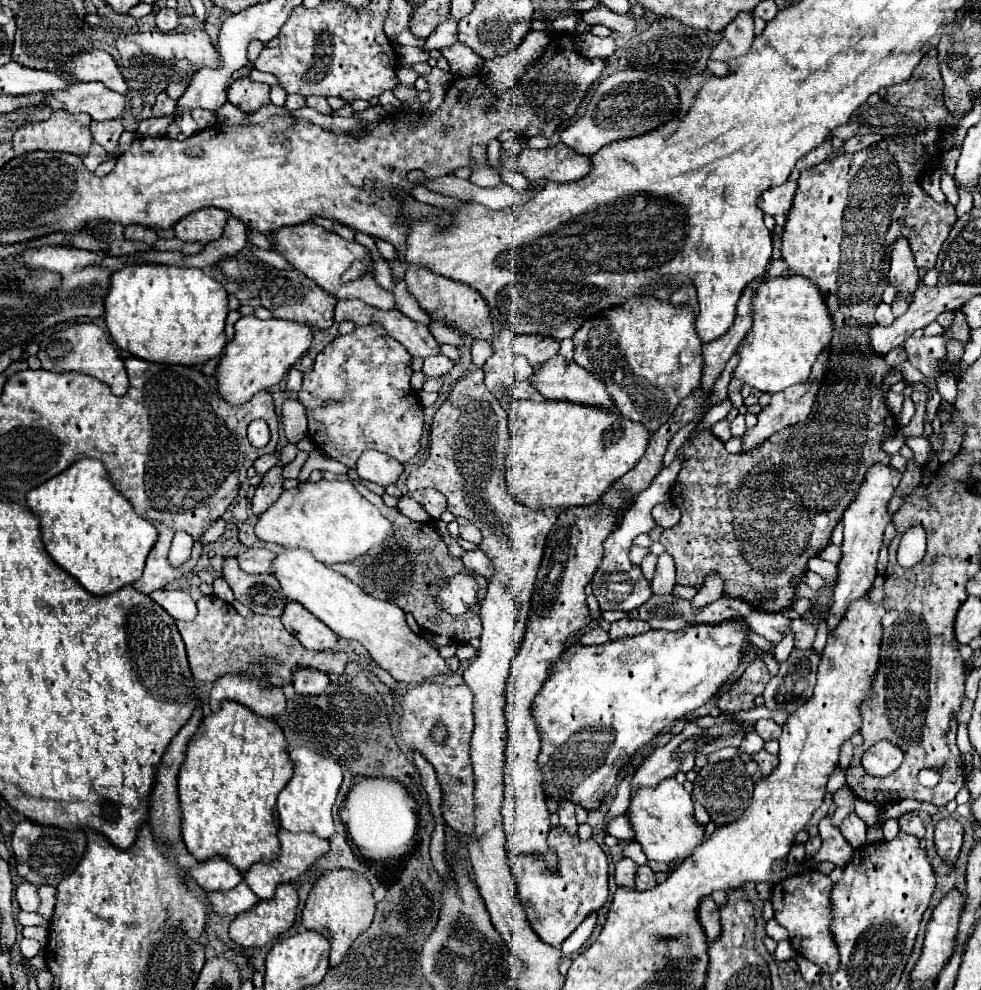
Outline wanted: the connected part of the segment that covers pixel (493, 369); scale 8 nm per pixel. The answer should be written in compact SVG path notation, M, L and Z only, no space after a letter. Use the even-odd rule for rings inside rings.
M500 326L496 338L492 340L494 354L484 364L484 374L486 374L484 382L492 392L504 390L504 384L528 378L532 374L530 370L534 370L524 356L512 352L512 338L514 334L510 334L506 326Z

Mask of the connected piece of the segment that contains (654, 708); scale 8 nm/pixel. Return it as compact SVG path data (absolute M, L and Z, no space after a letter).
M724 620L724 622L718 622L718 624L694 624L694 626L686 626L682 630L674 630L674 632L668 632L668 630L648 630L642 636L614 640L614 642L608 642L604 646L570 644L566 648L566 652L562 654L562 658L556 662L556 668L550 674L550 680L538 692L538 696L534 700L534 708L532 708L532 714L536 716L538 728L542 730L542 754L538 756L538 762L540 762L542 770L544 770L544 790L546 790L546 794L550 798L554 798L554 800L572 800L572 802L584 806L586 810L598 808L600 800L614 786L618 770L630 760L630 756L638 748L644 748L662 728L668 728L672 722L684 718L688 712L694 712L700 706L704 706L706 702L710 702L718 694L718 690L730 680L730 676L738 670L742 658L746 656L746 646L750 644L748 630L750 628L748 628L748 624L744 620Z

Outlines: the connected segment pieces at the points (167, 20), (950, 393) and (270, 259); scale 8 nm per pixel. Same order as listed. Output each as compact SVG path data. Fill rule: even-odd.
M162 6L156 14L156 26L162 30L162 32L172 32L180 26L180 18L182 14L176 10L176 8L166 8Z
M950 373L942 374L942 376L936 380L936 388L938 388L942 400L946 400L946 402L950 402L950 404L954 404L954 400L956 400L958 392L956 386L956 379Z
M256 246L250 248L254 256L256 256L261 262L274 267L278 270L284 270L291 268L291 265L286 261L286 259L276 251L264 250Z

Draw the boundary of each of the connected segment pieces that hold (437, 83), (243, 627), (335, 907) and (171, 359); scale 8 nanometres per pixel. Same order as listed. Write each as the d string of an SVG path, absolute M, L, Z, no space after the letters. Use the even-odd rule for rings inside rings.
M434 66L424 78L428 82L428 92L432 96L430 102L426 104L426 112L432 112L432 110L440 108L440 104L444 100L444 94L446 94L446 88L450 86L450 82L452 82L454 76L450 72L444 72L438 66Z
M202 596L196 606L198 616L192 622L176 622L186 644L194 682L216 682L226 674L244 674L264 680L268 686L282 688L292 684L296 666L322 670L324 674L342 674L346 668L348 660L344 652L312 652L302 648L302 644L282 626L280 618L258 614L242 618L230 604L216 596Z
M332 870L324 874L312 888L308 902L302 910L302 924L306 926L306 930L316 930L328 938L332 946L330 966L336 968L342 962L348 948L352 946L352 942L360 936L360 932L370 928L374 918L374 908L376 902L372 896L372 886L362 874L348 870Z
M136 264L120 272L112 272L108 294L104 298L104 320L112 340L148 362L160 364L186 364L198 366L218 356L226 344L224 322L228 316L228 298L224 286L200 268L180 268L166 264Z

